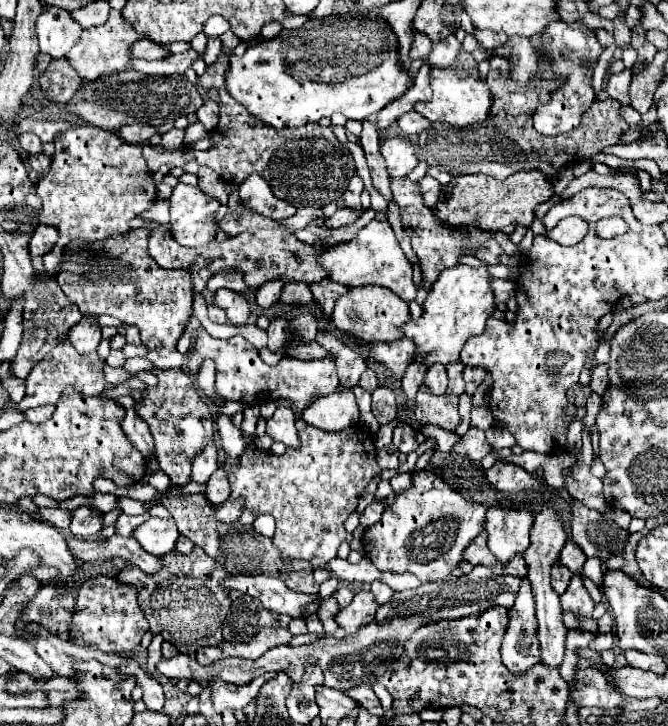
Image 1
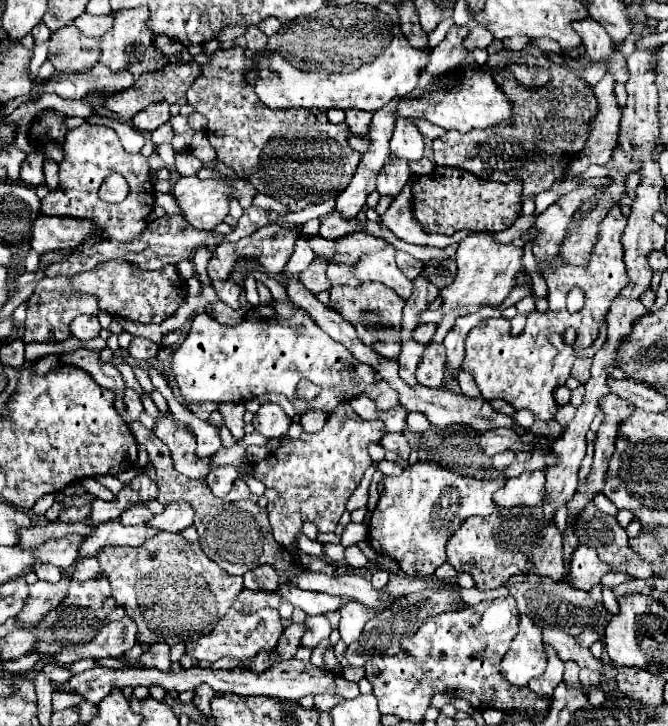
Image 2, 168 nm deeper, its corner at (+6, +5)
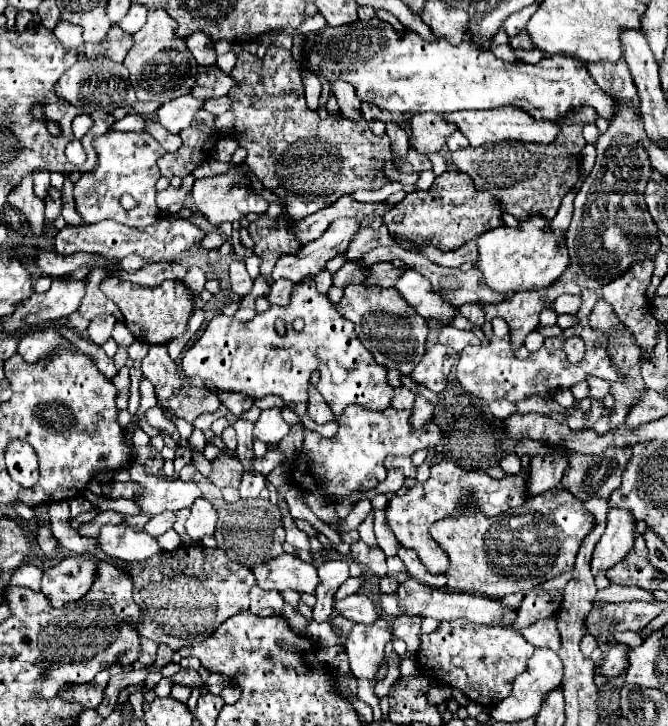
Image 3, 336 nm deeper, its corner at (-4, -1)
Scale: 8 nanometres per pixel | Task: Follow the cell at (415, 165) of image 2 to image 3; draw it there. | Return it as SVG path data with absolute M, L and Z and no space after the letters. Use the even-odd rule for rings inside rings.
M270 46L270 52L264 60L248 52L242 52L230 76L238 82L228 92L228 98L232 102L230 110L234 112L234 138L238 146L248 150L244 164L258 176L258 180L264 184L266 190L272 190L276 196L280 196L286 202L286 212L292 214L294 220L302 220L330 206L334 200L342 198L344 194L356 192L358 188L378 190L382 184L386 184L386 178L382 174L384 160L392 160L398 166L398 170L404 170L407 173L419 174L432 170L431 161L428 158L422 158L422 154L410 154L406 164L402 166L402 158L390 152L388 136L386 134L374 136L368 130L366 120L350 122L348 118L334 120L332 116L322 120L316 112L310 112L304 100L304 86L302 82L296 82L296 80L302 80L302 70L290 50Z

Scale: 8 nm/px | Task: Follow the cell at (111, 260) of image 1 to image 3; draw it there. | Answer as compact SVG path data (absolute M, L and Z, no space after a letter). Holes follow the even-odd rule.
M104 278L100 282L100 290L120 306L124 314L124 322L134 334L134 338L142 342L146 340L148 344L168 344L170 340L182 336L194 308L194 296L180 280L164 280L162 284L148 288L148 286L132 284L128 280Z

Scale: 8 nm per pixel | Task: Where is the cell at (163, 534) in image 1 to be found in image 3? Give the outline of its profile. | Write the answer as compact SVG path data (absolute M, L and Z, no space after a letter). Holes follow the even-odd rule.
M198 498L192 504L192 514L186 520L186 534L192 540L200 540L202 536L212 536L214 534L214 526L216 526L218 514L216 510L210 506L210 502L206 502L204 498Z

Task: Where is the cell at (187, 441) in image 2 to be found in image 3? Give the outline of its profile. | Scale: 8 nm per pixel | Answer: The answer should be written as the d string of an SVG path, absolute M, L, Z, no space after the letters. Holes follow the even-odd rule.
M216 456L212 460L212 470L208 474L208 480L218 488L226 488L226 486L238 488L242 474L244 474L244 468L236 458L232 458L232 456Z

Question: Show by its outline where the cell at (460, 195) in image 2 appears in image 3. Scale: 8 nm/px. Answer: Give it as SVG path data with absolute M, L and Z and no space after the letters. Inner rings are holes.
M452 170L436 176L434 184L426 192L410 192L398 202L386 216L384 224L394 234L396 242L410 250L408 242L432 244L440 250L456 250L462 244L474 240L486 230L494 230L504 224L504 208L486 190L476 190L468 174Z

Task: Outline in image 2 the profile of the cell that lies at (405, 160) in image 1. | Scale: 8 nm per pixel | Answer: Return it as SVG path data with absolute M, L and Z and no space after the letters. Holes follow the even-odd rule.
M396 118L394 134L390 140L394 156L404 160L420 160L424 154L424 136L412 122L412 118Z

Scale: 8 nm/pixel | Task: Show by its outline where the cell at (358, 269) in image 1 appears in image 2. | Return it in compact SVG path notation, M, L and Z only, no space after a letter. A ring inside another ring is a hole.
M386 246L380 252L364 256L356 266L352 266L352 270L360 282L368 282L368 280L380 282L392 288L398 296L406 300L412 294L412 280L408 280L400 272L394 256L396 256L396 250L392 246Z

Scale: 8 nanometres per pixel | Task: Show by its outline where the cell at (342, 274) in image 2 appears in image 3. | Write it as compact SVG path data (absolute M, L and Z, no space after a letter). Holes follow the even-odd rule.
M376 262L372 266L368 266L366 270L366 286L394 286L394 282L398 280L398 274L402 274L404 270L396 268L392 262Z

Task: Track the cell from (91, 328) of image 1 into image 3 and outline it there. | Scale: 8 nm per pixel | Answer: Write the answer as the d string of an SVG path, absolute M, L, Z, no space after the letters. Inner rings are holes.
M106 314L106 316L100 316L100 318L96 316L94 322L90 322L90 326L88 326L88 330L86 330L88 340L94 342L96 346L102 346L102 344L110 338L114 324L116 324L114 316L108 316L108 314Z

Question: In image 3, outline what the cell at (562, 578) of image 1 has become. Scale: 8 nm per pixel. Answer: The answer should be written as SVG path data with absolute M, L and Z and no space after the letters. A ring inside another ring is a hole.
M554 488L494 518L468 510L456 518L438 520L430 526L430 534L450 558L448 590L498 598L518 590L528 592L544 580L573 570L578 546L592 522L576 496Z

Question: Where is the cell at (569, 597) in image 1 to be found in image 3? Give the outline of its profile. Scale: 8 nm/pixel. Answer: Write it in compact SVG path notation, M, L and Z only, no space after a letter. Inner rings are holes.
M610 508L606 530L592 556L592 574L600 574L622 562L634 546L634 518L626 510Z

